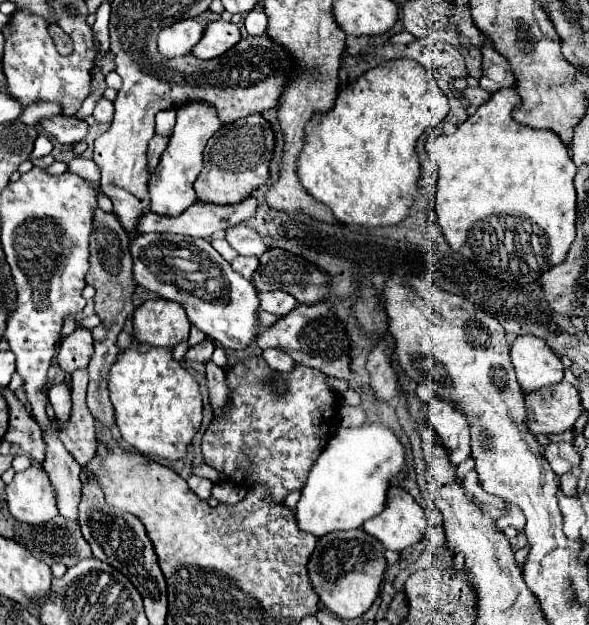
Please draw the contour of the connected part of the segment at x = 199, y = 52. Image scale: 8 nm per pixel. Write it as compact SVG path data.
M212 21L212 23L208 23L200 43L196 47L192 47L192 53L198 59L214 59L214 57L220 57L222 53L226 53L238 41L240 41L240 31L234 23Z

